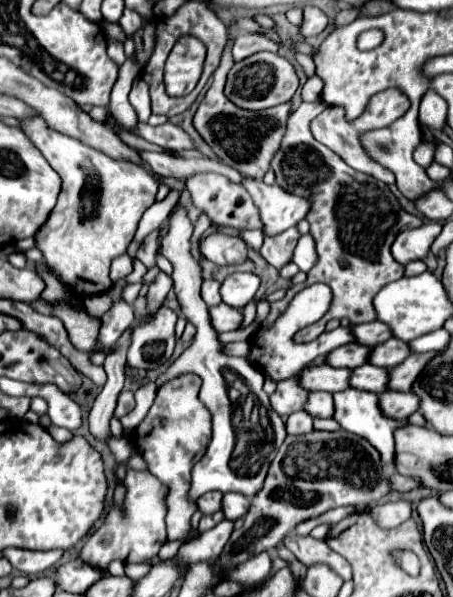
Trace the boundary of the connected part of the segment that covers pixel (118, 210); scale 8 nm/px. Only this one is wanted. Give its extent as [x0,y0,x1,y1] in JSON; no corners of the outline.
[21,115,241,295]

